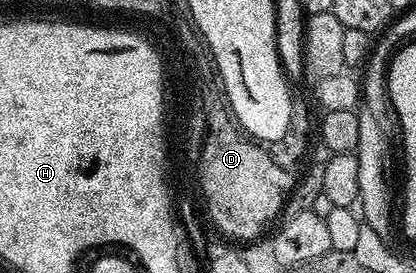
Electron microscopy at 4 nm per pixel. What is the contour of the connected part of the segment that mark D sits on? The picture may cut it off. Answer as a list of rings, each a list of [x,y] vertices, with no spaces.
[[[215,105],[215,125],[211,125],[211,145],[207,145],[207,197],[211,197],[211,212],[215,213],[210,224],[219,228],[227,237],[236,237],[242,243],[262,238],[267,224],[284,212],[287,198],[295,187],[292,170],[277,167],[270,152],[256,143],[239,128],[234,113],[223,117],[223,109]]]

